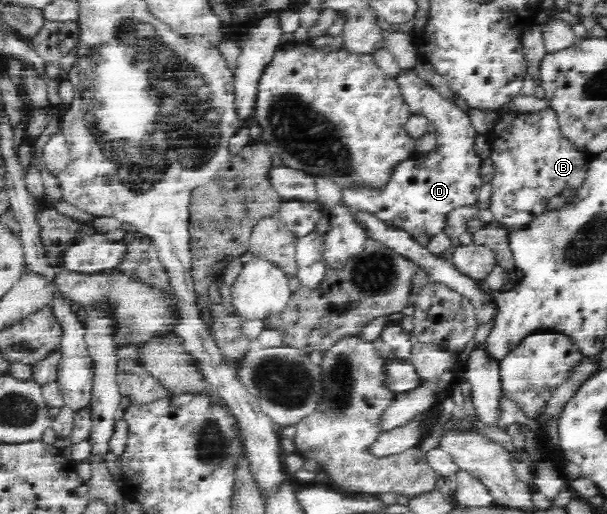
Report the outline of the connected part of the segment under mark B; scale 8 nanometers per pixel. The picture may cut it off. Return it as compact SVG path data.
M548 107L539 113L499 114L489 133L490 157L495 174L491 180L489 210L495 221L509 233L525 230L531 221L546 211L548 202L565 188L583 184L589 158L583 156L571 141L562 135L556 112Z

